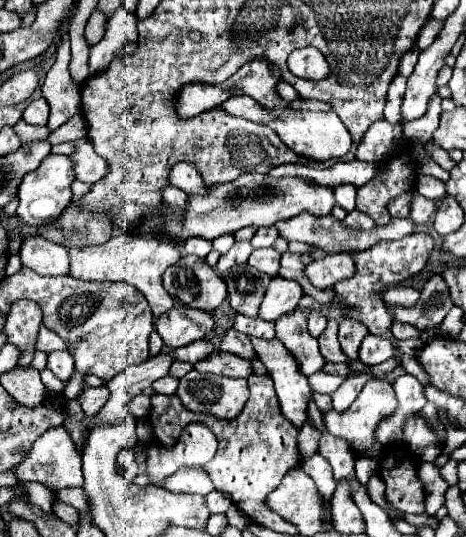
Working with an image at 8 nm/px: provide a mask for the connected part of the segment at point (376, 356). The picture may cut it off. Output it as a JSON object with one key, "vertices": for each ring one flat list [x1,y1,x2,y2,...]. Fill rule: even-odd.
{"vertices":[[367,335,359,347,359,361,365,365,379,365,391,357,397,357,393,343,379,335]]}

